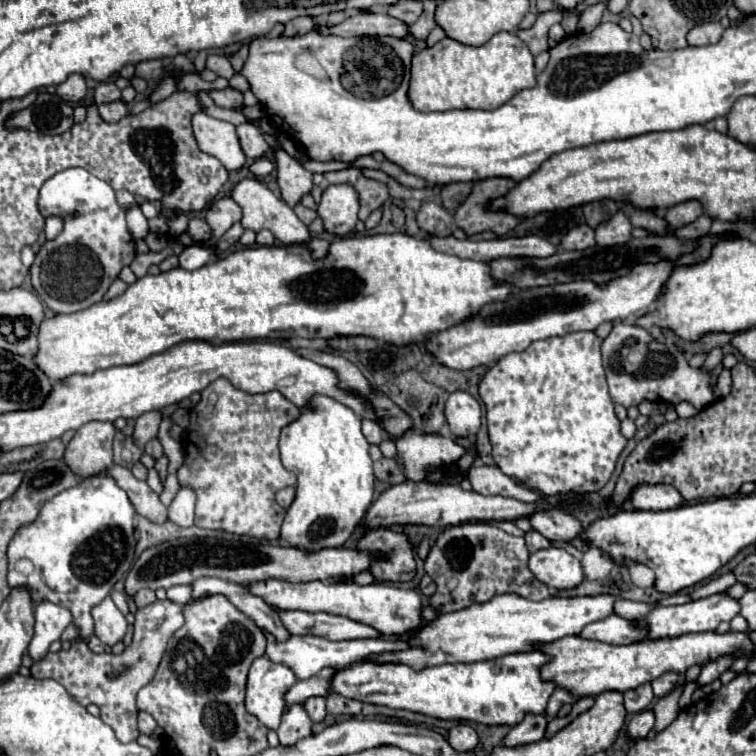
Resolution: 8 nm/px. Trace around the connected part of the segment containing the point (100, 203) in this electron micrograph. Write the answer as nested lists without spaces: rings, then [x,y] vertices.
[[[65,169],[43,183],[37,205],[45,219],[59,217],[63,221],[63,231],[53,241],[43,243],[41,251],[37,253],[35,263],[31,265],[33,287],[37,289],[45,305],[55,313],[75,313],[99,303],[113,279],[117,279],[121,267],[129,265],[135,257],[135,243],[127,229],[125,211],[117,205],[115,191],[85,169]]]

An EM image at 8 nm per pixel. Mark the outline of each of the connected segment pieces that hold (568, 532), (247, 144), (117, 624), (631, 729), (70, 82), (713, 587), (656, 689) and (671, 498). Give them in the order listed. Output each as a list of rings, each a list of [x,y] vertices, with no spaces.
[[[553,507],[553,511],[537,511],[537,515],[529,515],[529,523],[551,541],[573,541],[583,531],[577,519],[557,507]]]
[[[249,121],[237,125],[237,137],[247,159],[259,159],[269,151],[269,145],[265,143],[261,131],[253,127]]]
[[[105,597],[99,605],[93,607],[91,611],[95,619],[95,635],[105,643],[105,645],[115,645],[125,637],[127,631],[127,621],[123,613],[115,607],[111,597]]]
[[[641,711],[637,713],[631,721],[629,721],[629,727],[627,727],[627,737],[631,739],[645,739],[647,733],[651,731],[653,727],[653,711]]]
[[[69,75],[67,81],[63,81],[61,85],[57,85],[57,95],[67,101],[67,103],[77,103],[85,97],[87,93],[87,85],[85,85],[85,79],[83,75]]]
[[[727,573],[722,576],[712,579],[709,583],[697,587],[690,597],[693,600],[705,598],[716,593],[725,592],[729,587],[733,586],[737,582],[733,573]]]
[[[665,673],[665,675],[661,675],[661,677],[657,677],[657,679],[651,681],[653,693],[657,697],[663,697],[663,695],[667,695],[667,693],[673,691],[675,683],[677,683],[677,673]]]
[[[639,485],[631,495],[631,503],[635,509],[677,509],[683,505],[681,493],[673,485]]]

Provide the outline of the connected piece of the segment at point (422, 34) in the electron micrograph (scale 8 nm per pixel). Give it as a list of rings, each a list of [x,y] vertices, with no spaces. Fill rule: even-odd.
[[[423,1],[423,13],[419,15],[417,23],[413,23],[413,25],[411,25],[409,35],[411,35],[411,37],[415,37],[415,39],[425,41],[425,39],[427,39],[427,35],[431,33],[431,29],[435,27],[433,13],[435,13],[435,1]]]

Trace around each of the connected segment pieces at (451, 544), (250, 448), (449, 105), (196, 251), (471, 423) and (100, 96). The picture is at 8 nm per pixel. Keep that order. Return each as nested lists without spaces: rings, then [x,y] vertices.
[[[465,523],[445,529],[425,559],[425,573],[435,581],[437,591],[429,599],[437,613],[451,613],[473,603],[485,603],[501,593],[519,593],[521,597],[541,601],[549,599],[551,591],[541,581],[533,579],[527,567],[529,549],[523,537],[509,535],[497,527],[483,523]]]
[[[217,379],[201,391],[201,401],[191,411],[191,423],[183,439],[185,461],[177,471],[179,483],[195,489],[197,493],[195,525],[269,541],[279,537],[285,509],[275,503],[275,493],[283,487],[289,487],[297,479],[295,473],[287,471],[279,461],[279,433],[285,425],[297,421],[299,415],[299,409],[279,391],[249,395],[241,389],[235,389],[227,379]]]
[[[501,31],[481,47],[467,47],[449,37],[413,55],[409,99],[417,111],[497,109],[515,93],[535,87],[533,55],[517,35]]]
[[[191,245],[191,247],[185,247],[185,251],[179,255],[179,265],[183,269],[199,269],[203,267],[207,261],[213,259],[213,251],[207,251],[207,249],[201,249],[197,245]]]
[[[455,391],[445,403],[445,419],[457,439],[471,439],[481,427],[481,405],[465,391]]]
[[[103,81],[95,87],[95,103],[111,103],[111,101],[119,101],[121,99],[121,91],[115,87],[113,81]]]

